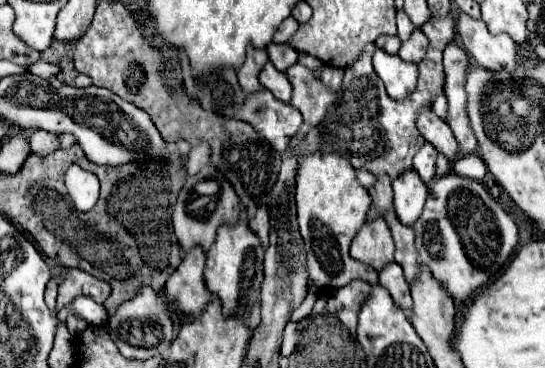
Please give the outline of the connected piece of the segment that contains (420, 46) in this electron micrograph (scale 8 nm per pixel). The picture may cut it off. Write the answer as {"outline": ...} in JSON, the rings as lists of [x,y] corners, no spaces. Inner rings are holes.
{"outline":[[[414,28],[412,36],[408,38],[408,42],[404,42],[400,46],[398,56],[404,58],[406,62],[416,62],[418,64],[424,58],[426,50],[428,50],[428,38],[426,38],[426,34],[422,34],[420,28]]]}

